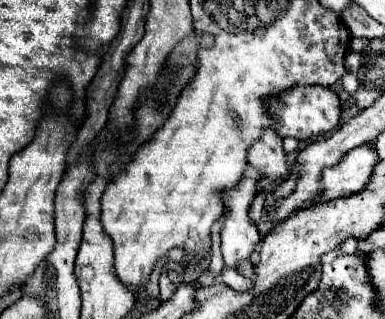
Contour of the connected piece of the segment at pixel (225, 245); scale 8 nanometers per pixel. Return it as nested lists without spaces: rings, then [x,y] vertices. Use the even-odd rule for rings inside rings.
[[[249,166],[245,176],[239,180],[239,184],[233,190],[227,190],[227,194],[223,194],[223,202],[225,202],[225,208],[229,212],[225,212],[227,220],[225,220],[223,230],[221,230],[221,254],[223,254],[223,260],[225,260],[227,268],[237,270],[237,266],[243,260],[249,260],[249,256],[255,252],[255,248],[261,240],[255,224],[249,222],[249,206],[251,206],[251,202],[257,194],[257,184],[259,182],[261,182],[261,174],[253,166]]]

